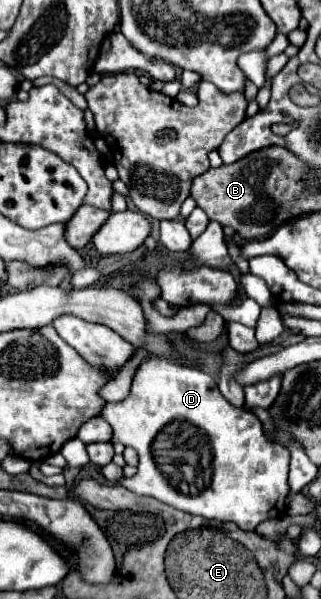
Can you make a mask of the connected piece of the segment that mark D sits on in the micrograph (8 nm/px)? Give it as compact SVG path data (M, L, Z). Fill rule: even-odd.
M148 358L138 366L130 394L122 402L108 402L102 418L112 426L114 442L132 446L138 452L138 472L120 482L130 492L152 496L176 510L208 520L234 522L242 530L254 530L260 522L286 512L290 452L280 444L270 444L262 422L252 412L232 406L206 372L166 358Z

